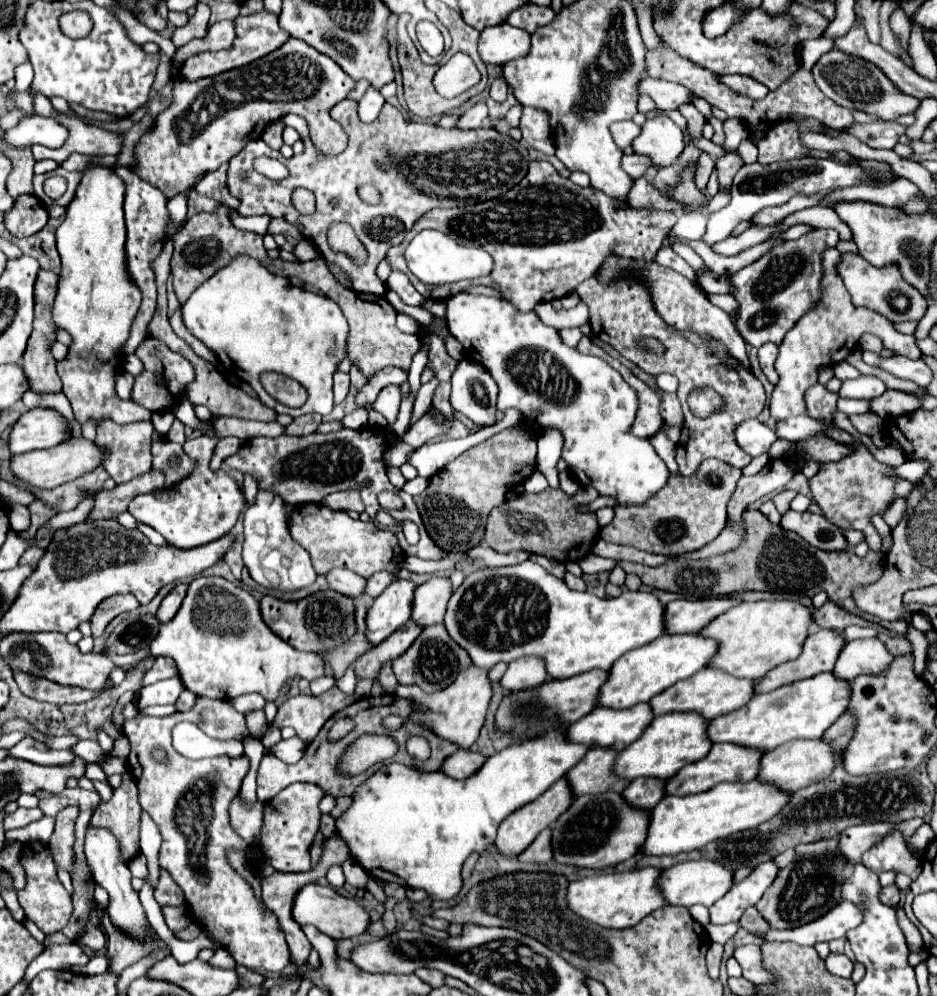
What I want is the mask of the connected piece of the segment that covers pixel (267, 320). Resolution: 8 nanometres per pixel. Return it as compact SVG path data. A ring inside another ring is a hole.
M242 254L236 256L228 266L220 268L188 298L188 302L182 306L182 316L186 328L218 356L224 370L248 382L262 400L262 404L266 404L268 408L276 410L278 414L290 414L292 418L308 412L318 412L322 416L332 412L332 376L338 370L338 364L346 358L348 322L338 304L330 298L296 288L288 282L288 278L268 272L256 258ZM262 372L278 372L300 382L308 392L306 404L300 408L288 408L276 402L272 396L266 394L258 380Z

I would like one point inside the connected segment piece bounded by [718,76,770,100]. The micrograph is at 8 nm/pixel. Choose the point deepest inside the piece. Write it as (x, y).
(742, 84)

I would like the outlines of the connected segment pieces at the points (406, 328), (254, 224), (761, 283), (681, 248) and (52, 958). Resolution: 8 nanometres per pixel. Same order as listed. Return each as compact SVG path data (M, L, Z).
M398 314L398 328L400 328L402 332L406 332L406 334L418 334L420 324L418 324L414 318L406 316L406 314Z
M236 210L230 212L230 218L232 218L232 224L240 230L250 230L254 234L260 234L260 236L266 236L268 234L268 224L270 224L270 216L254 216L254 218L244 218L240 216Z
M816 228L798 240L776 244L754 264L732 276L734 298L740 304L734 324L748 344L756 348L766 342L782 344L786 332L800 320L800 316L810 312L822 300L822 252L836 244L836 230Z
M676 243L673 245L673 250L684 260L686 260L695 270L703 267L703 260L690 246L682 243Z
M68 942L68 944L52 944L46 946L28 966L24 980L32 980L38 972L46 970L46 968L66 968L66 966L84 966L88 964L88 956L84 954L84 950L76 944L76 942Z

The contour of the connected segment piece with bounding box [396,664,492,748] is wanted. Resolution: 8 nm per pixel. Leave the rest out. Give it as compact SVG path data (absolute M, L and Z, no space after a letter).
M472 664L472 666L466 666L458 674L458 678L442 692L424 694L418 686L398 684L396 694L400 698L412 698L418 704L428 708L428 712L422 714L420 722L426 724L434 734L438 734L438 736L442 736L450 742L456 742L462 748L470 748L476 742L480 728L484 724L484 718L486 718L486 712L488 712L488 706L490 706L490 700L492 700L492 684L490 684L490 678L488 678L488 670Z

